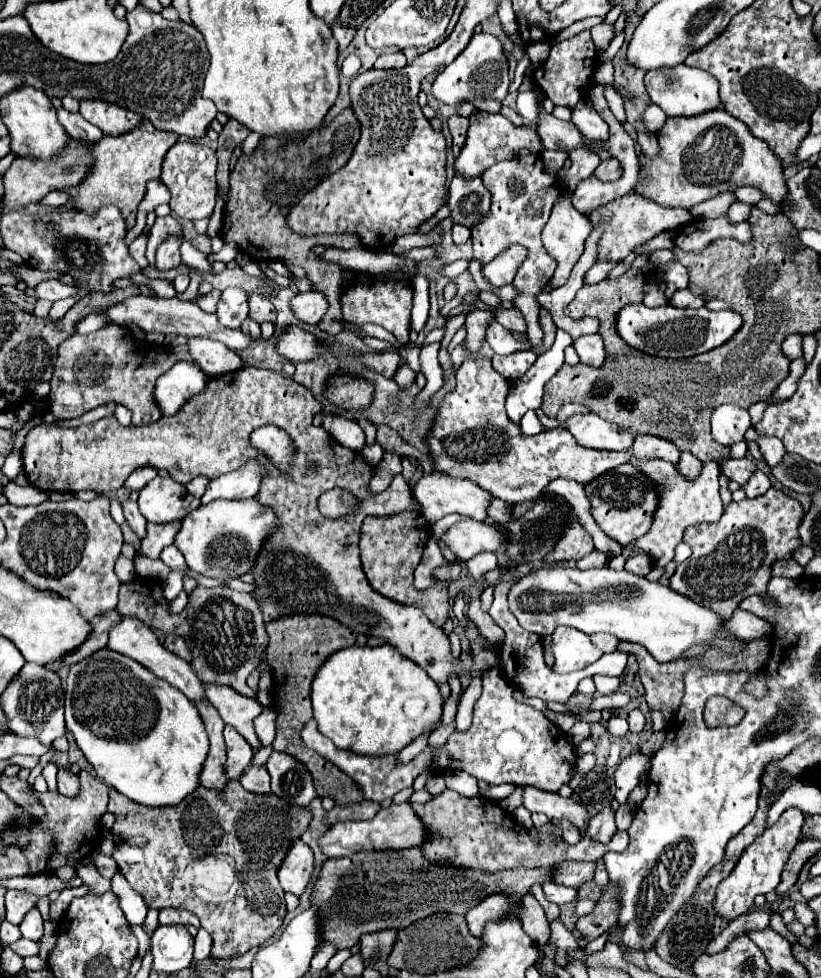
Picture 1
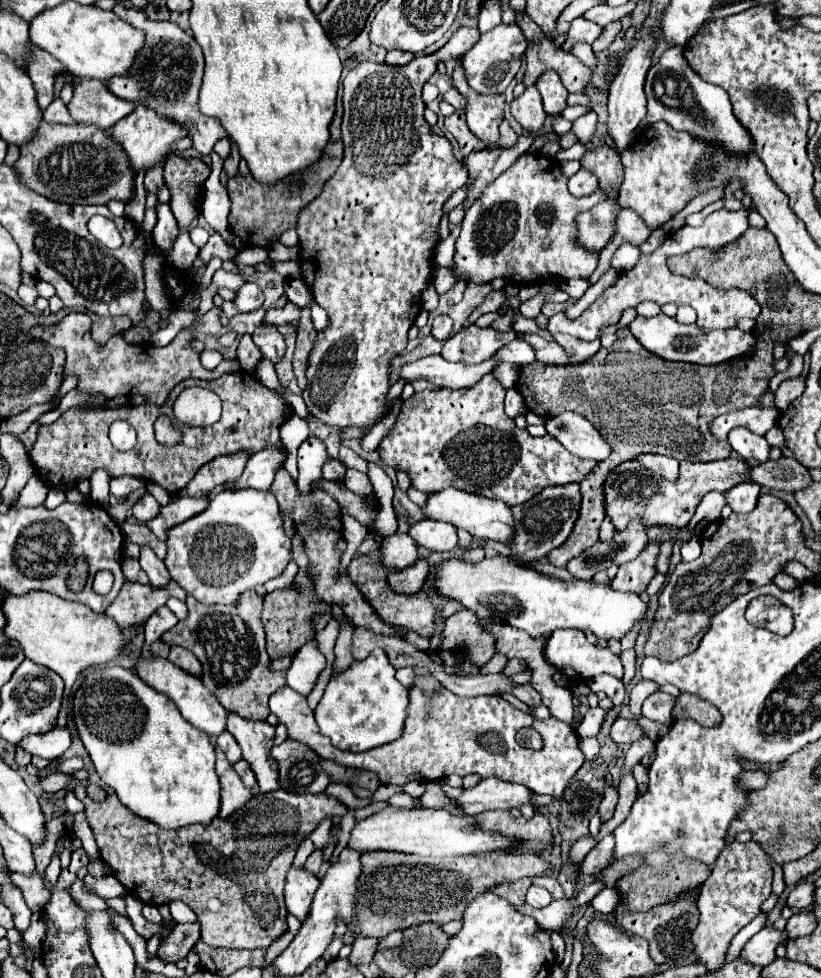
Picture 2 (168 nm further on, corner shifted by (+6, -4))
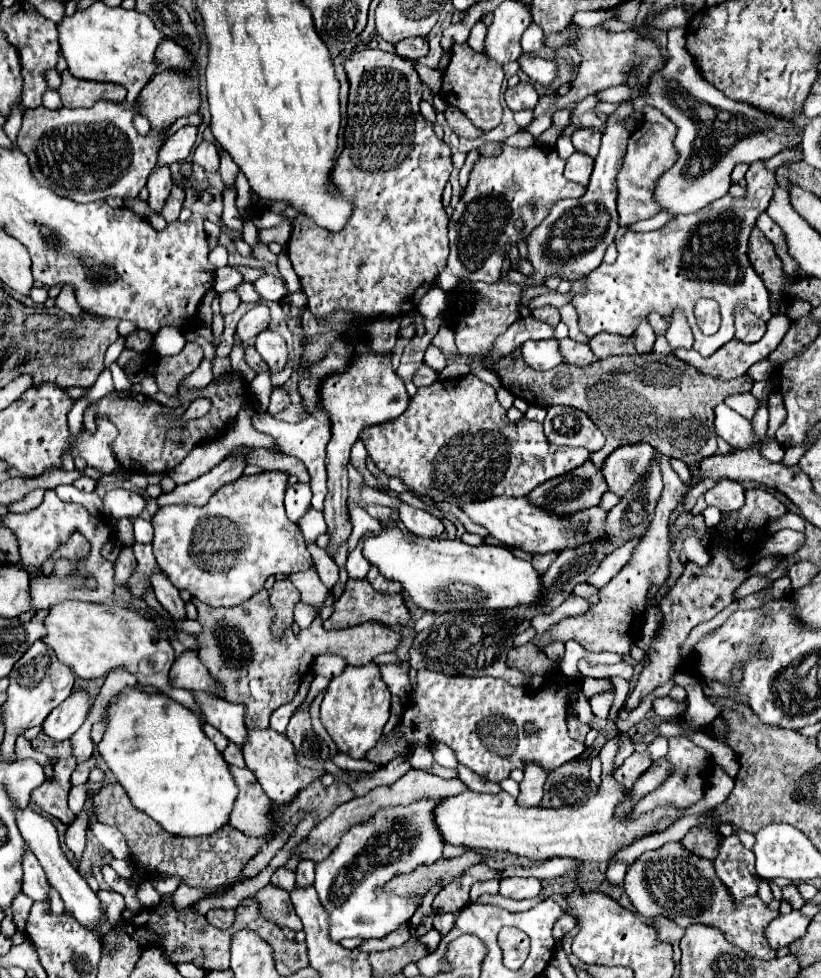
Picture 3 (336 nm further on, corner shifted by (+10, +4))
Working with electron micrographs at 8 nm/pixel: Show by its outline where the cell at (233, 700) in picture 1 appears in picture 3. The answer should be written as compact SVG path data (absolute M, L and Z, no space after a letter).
M247 728L247 740L243 744L243 756L245 756L247 768L257 776L257 780L263 786L265 794L277 804L291 802L295 798L295 794L299 790L303 790L303 786L307 786L311 780L325 774L325 772L311 772L311 768L299 766L295 762L291 742L283 734L275 732L273 728L265 728L265 730Z

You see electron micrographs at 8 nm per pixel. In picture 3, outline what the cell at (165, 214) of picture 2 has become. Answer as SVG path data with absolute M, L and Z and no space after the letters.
M163 166L155 172L151 172L151 176L147 180L147 190L149 190L147 202L155 214L163 212L163 206L165 206L165 200L167 200L171 188L173 188L173 182L171 182L169 166Z

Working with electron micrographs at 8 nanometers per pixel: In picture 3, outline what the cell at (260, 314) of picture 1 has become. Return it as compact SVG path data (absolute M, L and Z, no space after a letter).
M265 330L255 338L255 348L261 358L267 362L271 372L279 372L285 368L287 362L287 346L281 334L273 330Z

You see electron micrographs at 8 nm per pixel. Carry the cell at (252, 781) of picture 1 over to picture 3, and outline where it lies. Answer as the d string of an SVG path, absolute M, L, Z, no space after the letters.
M229 744L227 750L223 752L223 758L229 762L229 764L235 764L235 766L245 766L245 760L243 760L243 754L241 754L241 748L237 744Z

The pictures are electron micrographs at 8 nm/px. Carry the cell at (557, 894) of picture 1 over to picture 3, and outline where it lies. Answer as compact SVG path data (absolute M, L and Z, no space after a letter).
M505 878L501 882L499 894L513 900L535 898L541 892L541 880L537 878Z

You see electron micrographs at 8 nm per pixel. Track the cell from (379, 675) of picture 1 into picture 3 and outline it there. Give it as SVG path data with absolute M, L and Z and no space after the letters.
M369 662L363 666L347 666L329 682L325 690L325 698L321 702L321 722L339 752L347 752L353 758L363 758L383 734L383 726L389 720L389 708L391 692L381 678L379 664Z

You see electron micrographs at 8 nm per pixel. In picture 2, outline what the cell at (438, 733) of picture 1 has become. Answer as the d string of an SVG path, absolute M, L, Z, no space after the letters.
M496 654L487 664L483 665L480 669L481 675L487 675L487 674L497 674L503 672L507 662L508 658L505 657L505 655L502 654Z

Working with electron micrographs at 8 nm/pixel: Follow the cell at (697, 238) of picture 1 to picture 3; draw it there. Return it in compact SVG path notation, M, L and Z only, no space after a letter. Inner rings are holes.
M763 162L751 164L749 170L763 172L763 174L761 174L761 178L757 178L757 176L747 178L747 194L743 198L723 196L721 200L711 202L709 206L701 208L699 212L675 216L661 230L627 232L619 240L615 240L617 252L619 252L617 262L611 266L601 264L599 268L595 268L587 276L587 294L575 296L571 300L571 304L577 308L577 314L579 314L581 332L585 336L595 336L599 332L613 332L613 334L629 336L633 332L635 318L645 318L651 310L665 316L665 314L671 314L673 308L681 308L685 312L691 328L693 328L693 336L695 336L693 348L699 354L709 356L711 352L715 352L719 346L723 346L727 340L731 340L735 336L735 316L733 316L735 306L743 304L747 310L751 310L755 316L759 316L761 320L767 322L771 318L769 296L765 296L763 280L755 274L755 270L751 268L751 264L747 260L747 238L755 226L757 216L767 210L767 204L771 200L771 188L775 186L775 172L765 170ZM699 298L713 298L721 308L721 328L713 336L705 336L695 324L693 308L695 308Z

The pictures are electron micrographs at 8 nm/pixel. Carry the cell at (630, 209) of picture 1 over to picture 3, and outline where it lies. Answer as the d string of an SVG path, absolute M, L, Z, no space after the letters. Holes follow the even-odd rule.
M505 146L505 150L499 156L479 158L479 162L471 170L469 184L455 208L455 216L451 216L449 220L451 260L447 260L447 266L439 274L437 286L441 290L455 290L457 284L463 280L467 282L479 282L479 280L485 282L487 280L489 284L497 282L501 278L501 262L505 260L509 250L517 246L519 242L527 242L529 234L543 222L543 218L547 218L555 202L563 198L581 198L585 194L583 186L575 182L567 182L567 178L563 176L563 168L565 168L565 160L561 160L557 150L551 146L549 148L547 146L531 146L531 148ZM519 220L525 224L523 230L515 228Z

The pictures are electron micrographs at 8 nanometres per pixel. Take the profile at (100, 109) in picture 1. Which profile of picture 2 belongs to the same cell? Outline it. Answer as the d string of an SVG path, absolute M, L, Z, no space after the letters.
M75 80L73 98L67 104L67 108L69 108L69 114L73 116L75 122L91 122L91 124L101 126L103 130L109 130L117 120L131 114L135 104L129 100L119 100L113 92L109 92L109 88L103 80Z

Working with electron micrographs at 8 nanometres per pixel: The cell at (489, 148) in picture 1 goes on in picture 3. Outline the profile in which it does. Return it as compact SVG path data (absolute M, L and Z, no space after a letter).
M455 44L451 48L451 64L443 74L441 96L445 96L447 104L457 106L467 114L467 118L481 130L493 130L501 122L501 100L503 100L503 68L499 64L491 64L491 60L483 60L469 44Z

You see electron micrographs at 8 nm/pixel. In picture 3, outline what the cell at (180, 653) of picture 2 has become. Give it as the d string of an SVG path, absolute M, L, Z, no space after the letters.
M185 650L179 658L175 658L169 680L171 680L171 686L177 686L177 688L205 690L211 696L219 696L215 690L215 682L211 680L211 674L203 666L195 650Z

